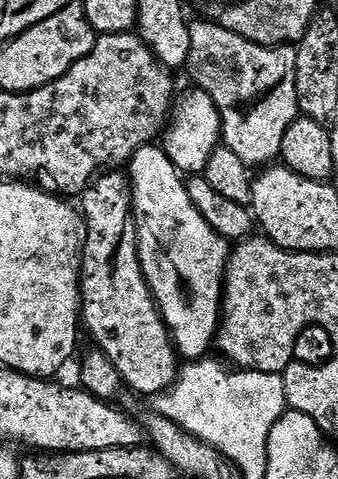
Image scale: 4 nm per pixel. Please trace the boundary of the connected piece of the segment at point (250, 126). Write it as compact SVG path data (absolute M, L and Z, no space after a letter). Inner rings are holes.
M216 21L190 22L189 32L191 51L187 72L189 71L190 77L193 78L192 86L196 90L206 91L219 109L224 147L231 149L231 153L236 153L239 161L243 161L243 165L247 165L250 169L261 169L272 164L280 156L283 136L287 134L287 129L299 117L295 89L296 46L264 47L255 41L247 41L247 37L239 37L239 33L223 29Z

